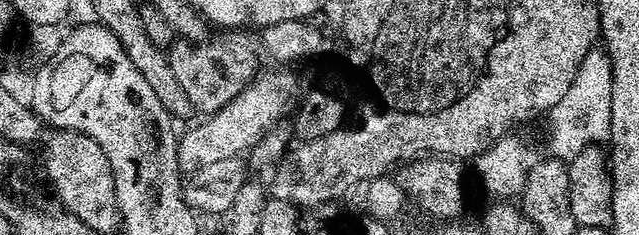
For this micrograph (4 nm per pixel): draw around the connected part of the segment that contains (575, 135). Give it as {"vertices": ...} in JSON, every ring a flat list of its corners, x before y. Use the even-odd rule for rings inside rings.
{"vertices":[[594,48,583,56,583,64,579,64,579,72,575,72,575,80,571,88,563,95,563,100,548,111,549,118,549,151,554,158,568,160,574,158,583,148,601,144,609,137,611,128,611,84,613,69,609,54,604,48]]}

